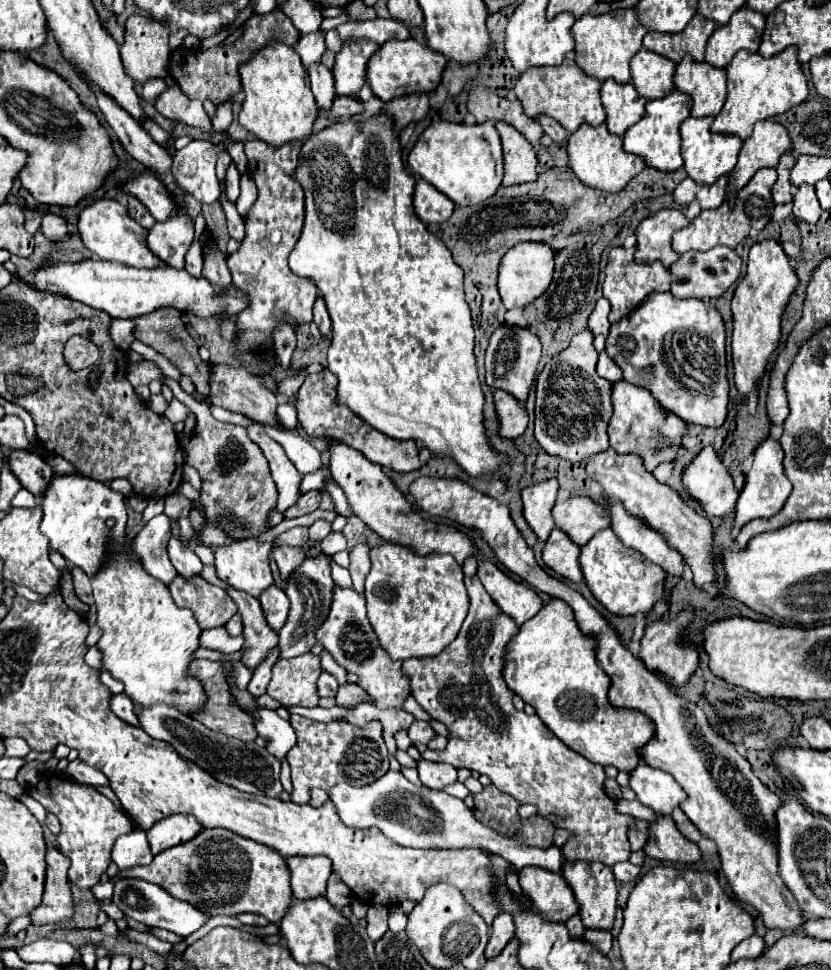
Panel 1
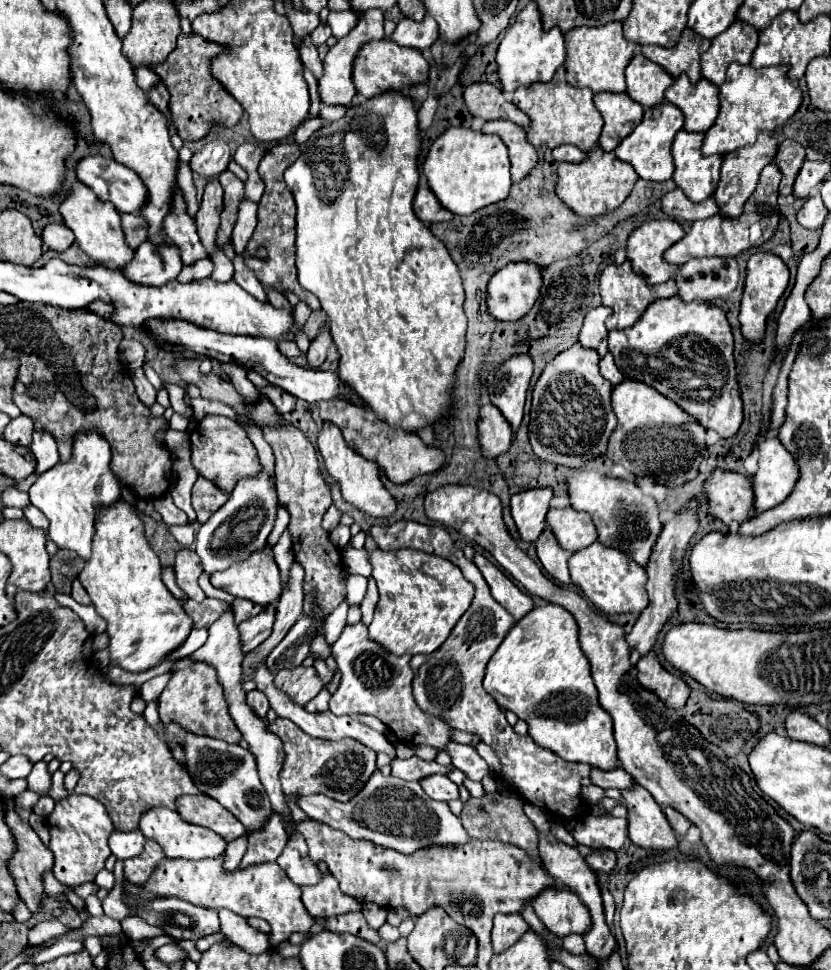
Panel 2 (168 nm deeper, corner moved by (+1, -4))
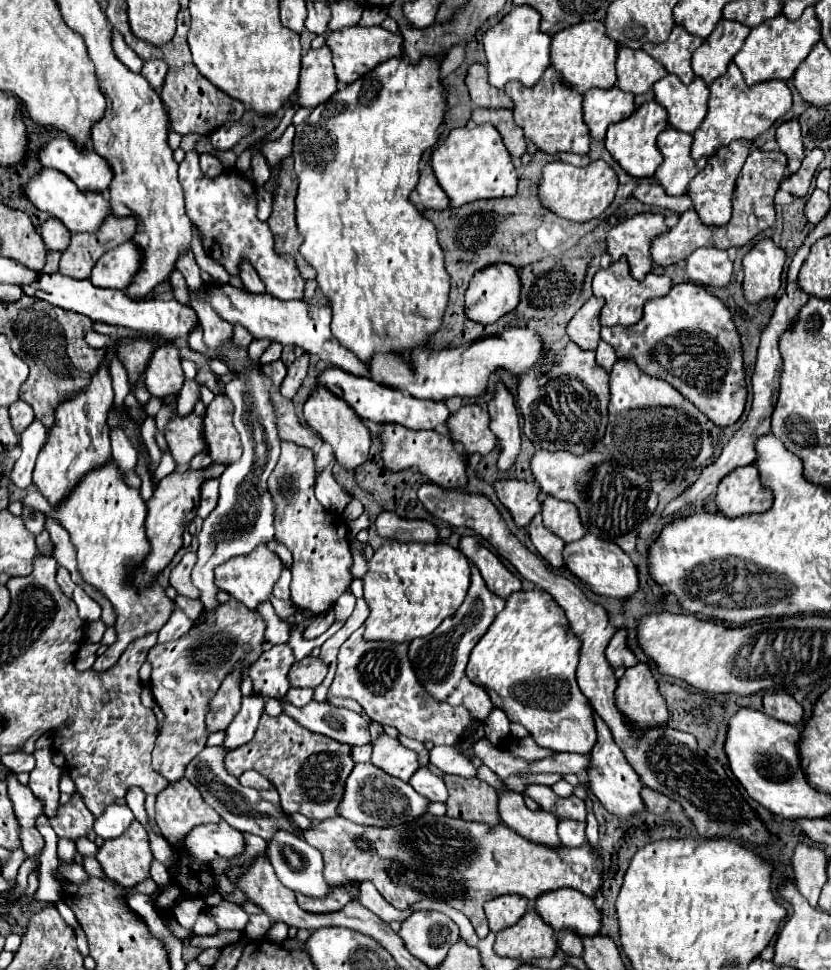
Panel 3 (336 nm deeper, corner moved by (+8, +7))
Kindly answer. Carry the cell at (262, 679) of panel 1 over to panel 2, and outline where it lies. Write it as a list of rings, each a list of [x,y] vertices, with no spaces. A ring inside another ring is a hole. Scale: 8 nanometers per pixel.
[[[252,690],[252,692],[248,692],[246,700],[248,700],[248,704],[254,708],[254,712],[256,712],[258,716],[266,716],[266,712],[270,710],[268,698],[266,698],[264,692],[260,692],[260,690]]]

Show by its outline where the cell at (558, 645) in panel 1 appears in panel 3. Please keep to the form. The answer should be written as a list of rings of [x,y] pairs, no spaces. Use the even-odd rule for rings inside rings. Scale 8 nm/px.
[[[517,591],[507,597],[505,609],[495,617],[487,633],[473,647],[467,665],[467,677],[489,693],[493,707],[505,711],[509,721],[521,723],[539,747],[587,755],[597,741],[597,731],[593,725],[593,709],[575,681],[579,647],[579,639],[571,633],[563,609],[547,591]]]

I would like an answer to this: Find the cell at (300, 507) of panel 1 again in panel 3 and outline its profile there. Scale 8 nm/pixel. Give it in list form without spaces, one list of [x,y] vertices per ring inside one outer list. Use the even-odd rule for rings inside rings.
[[[283,569],[279,581],[275,583],[275,589],[273,589],[273,595],[279,597],[279,599],[289,599],[289,583],[291,583],[291,573],[287,569]]]

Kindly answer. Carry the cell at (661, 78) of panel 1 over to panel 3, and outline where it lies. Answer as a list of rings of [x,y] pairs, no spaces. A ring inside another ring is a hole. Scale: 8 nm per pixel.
[[[619,47],[619,53],[617,53],[617,87],[621,91],[633,93],[633,95],[641,95],[647,89],[651,89],[653,83],[659,81],[665,75],[667,75],[667,69],[659,61],[649,57],[643,49],[633,51],[633,49],[627,49],[627,47]]]

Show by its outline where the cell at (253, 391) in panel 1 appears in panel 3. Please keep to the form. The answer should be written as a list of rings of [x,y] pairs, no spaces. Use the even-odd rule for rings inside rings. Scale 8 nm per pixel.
[[[281,443],[281,457],[269,477],[269,493],[275,503],[275,541],[293,553],[291,601],[297,609],[309,609],[315,615],[329,611],[351,583],[349,539],[345,523],[337,523],[315,499],[315,459],[313,453],[295,443]]]

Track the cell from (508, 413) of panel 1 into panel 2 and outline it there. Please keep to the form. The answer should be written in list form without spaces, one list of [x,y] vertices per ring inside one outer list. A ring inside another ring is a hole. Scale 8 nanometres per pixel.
[[[492,402],[484,404],[480,408],[478,420],[478,440],[482,444],[482,454],[486,458],[498,458],[510,448],[512,436],[512,426],[500,416],[500,410]]]

